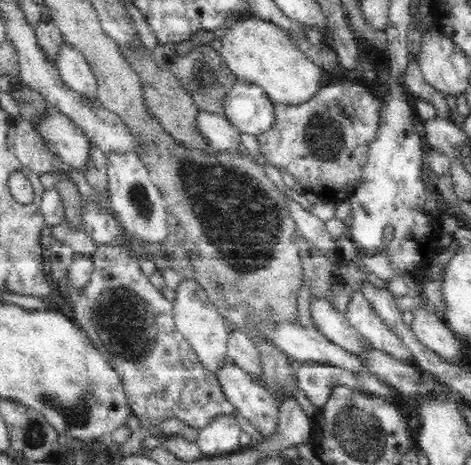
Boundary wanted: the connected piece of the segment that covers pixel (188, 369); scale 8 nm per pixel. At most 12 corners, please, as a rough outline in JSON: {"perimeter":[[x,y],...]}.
{"perimeter":[[97,247],[76,324],[146,438],[234,413],[124,252]]}

